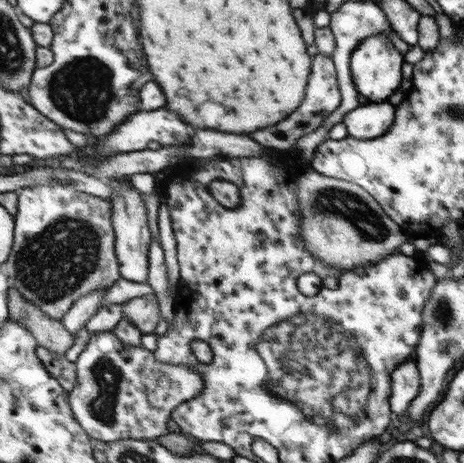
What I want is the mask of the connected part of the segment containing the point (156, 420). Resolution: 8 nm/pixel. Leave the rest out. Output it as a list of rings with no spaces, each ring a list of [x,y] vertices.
[[[104,331],[90,334],[90,338],[86,347],[81,347],[79,357],[75,361],[77,364],[77,385],[69,393],[69,403],[73,408],[74,414],[77,416],[82,428],[86,430],[91,438],[96,439],[99,445],[106,442],[114,442],[115,440],[124,440],[126,438],[134,440],[154,440],[161,436],[166,436],[168,433],[168,420],[172,420],[173,412],[182,403],[192,400],[204,390],[204,379],[199,372],[193,370],[189,366],[182,366],[181,364],[166,364],[159,361],[150,349],[144,347],[135,347],[134,345],[127,345],[122,342],[114,331]]]

